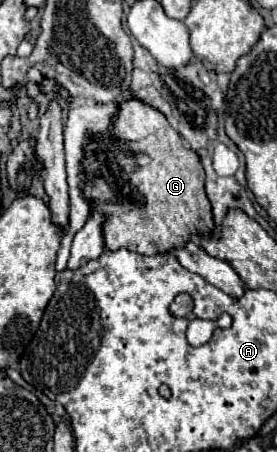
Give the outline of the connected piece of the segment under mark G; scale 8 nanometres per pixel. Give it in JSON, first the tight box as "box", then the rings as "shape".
{"box":[81,100,215,256],"shape":[[[127,100],[119,106],[117,120],[113,124],[111,136],[117,136],[125,140],[125,144],[133,150],[135,156],[127,158],[119,150],[103,150],[101,158],[83,158],[83,172],[81,172],[81,190],[87,200],[97,200],[97,208],[107,216],[107,222],[103,226],[103,238],[105,246],[109,250],[127,248],[131,252],[155,256],[155,254],[169,254],[173,248],[185,246],[193,234],[211,234],[215,228],[211,204],[205,194],[205,172],[201,166],[199,156],[191,148],[183,148],[183,140],[177,130],[171,128],[167,118],[139,102],[139,100]]]}

